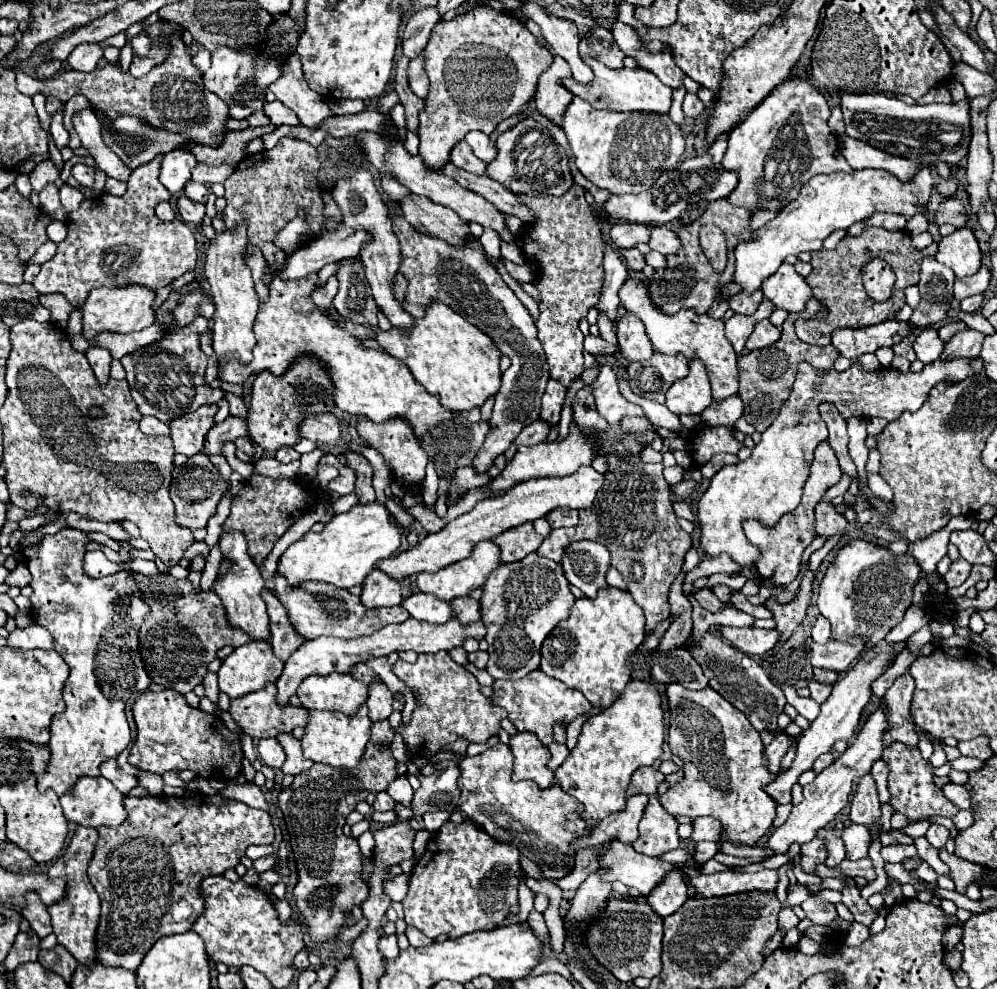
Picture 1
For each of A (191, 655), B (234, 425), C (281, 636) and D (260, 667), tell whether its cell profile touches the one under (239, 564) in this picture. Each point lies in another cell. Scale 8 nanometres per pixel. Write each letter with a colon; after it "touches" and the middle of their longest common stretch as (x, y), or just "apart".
A: touches (226, 617)
B: apart
C: touches (268, 614)
D: touches (259, 640)

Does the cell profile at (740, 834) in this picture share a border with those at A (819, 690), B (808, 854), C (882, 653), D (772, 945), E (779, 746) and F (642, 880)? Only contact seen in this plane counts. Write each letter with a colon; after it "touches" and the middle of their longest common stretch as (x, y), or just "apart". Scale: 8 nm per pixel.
A: apart
B: apart
C: touches (766, 792)
D: apart
E: touches (769, 772)
F: apart

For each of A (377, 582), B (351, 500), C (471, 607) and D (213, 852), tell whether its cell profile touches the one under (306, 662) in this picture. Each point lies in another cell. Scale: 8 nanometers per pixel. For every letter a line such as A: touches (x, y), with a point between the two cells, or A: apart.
A: apart
B: apart
C: touches (466, 623)
D: apart

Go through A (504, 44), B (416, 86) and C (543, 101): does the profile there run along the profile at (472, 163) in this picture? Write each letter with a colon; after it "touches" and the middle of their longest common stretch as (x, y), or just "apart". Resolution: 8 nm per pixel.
A: touches (453, 149)
B: apart
C: apart

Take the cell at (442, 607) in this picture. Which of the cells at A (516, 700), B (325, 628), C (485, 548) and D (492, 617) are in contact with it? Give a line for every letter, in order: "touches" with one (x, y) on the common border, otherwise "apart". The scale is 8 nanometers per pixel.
A: apart
B: touches (405, 609)
C: touches (435, 596)
D: apart

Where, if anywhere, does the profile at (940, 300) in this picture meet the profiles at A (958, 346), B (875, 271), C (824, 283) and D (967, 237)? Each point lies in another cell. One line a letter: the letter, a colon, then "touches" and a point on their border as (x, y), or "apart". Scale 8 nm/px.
A: apart
B: apart
C: touches (920, 267)
D: touches (945, 265)

